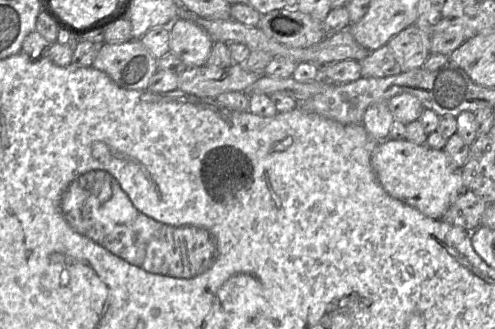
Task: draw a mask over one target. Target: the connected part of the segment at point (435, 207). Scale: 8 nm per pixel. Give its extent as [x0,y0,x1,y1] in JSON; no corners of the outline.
[371,138,464,219]

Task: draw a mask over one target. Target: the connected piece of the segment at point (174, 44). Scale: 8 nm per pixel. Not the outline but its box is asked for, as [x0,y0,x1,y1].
[169,16,214,68]

